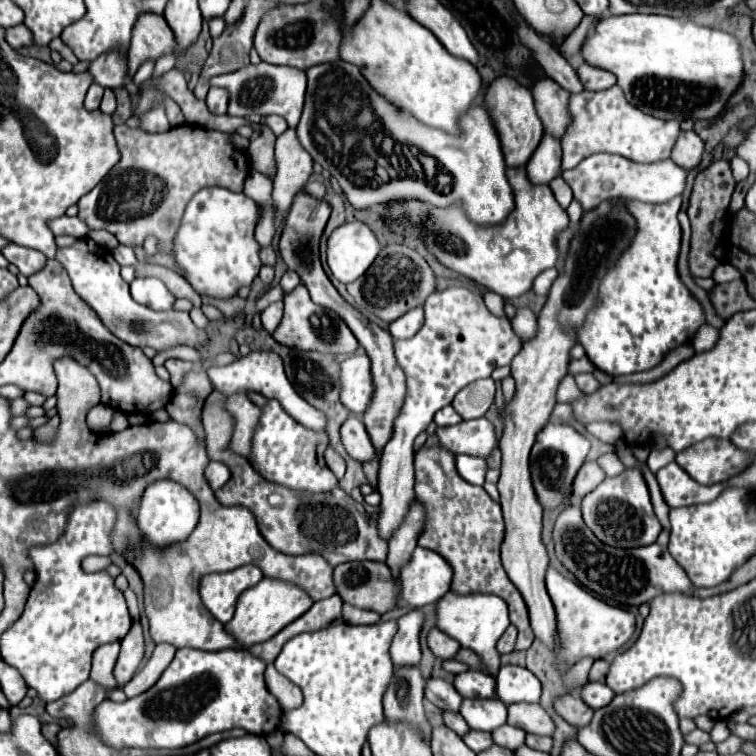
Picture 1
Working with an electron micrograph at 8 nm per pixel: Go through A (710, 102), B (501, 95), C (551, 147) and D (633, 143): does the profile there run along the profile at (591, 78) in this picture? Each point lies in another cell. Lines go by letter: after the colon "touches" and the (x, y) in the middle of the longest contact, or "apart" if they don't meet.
A: touches (603, 68)
B: apart
C: apart
D: touches (599, 90)

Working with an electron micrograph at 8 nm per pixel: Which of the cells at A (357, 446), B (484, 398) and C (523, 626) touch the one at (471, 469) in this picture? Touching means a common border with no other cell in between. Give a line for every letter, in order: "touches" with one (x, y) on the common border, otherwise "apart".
A: apart
B: apart
C: touches (462, 477)

